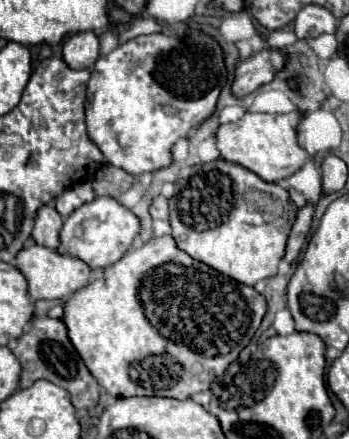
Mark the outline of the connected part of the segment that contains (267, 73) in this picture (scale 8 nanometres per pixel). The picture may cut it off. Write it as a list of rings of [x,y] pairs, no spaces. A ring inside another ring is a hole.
[[[264,50],[260,54],[250,56],[248,60],[242,60],[234,72],[232,94],[236,98],[244,98],[252,94],[260,86],[268,84],[274,78],[274,72],[282,64],[284,64],[284,56],[276,50]]]

